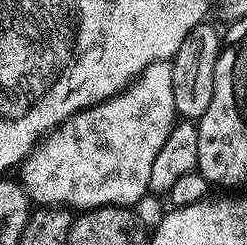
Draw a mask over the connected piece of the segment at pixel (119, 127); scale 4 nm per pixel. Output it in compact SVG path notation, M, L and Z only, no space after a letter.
M170 62L154 63L152 67L143 72L141 78L133 83L126 91L99 103L96 107L88 107L87 110L78 112L67 119L60 127L56 127L50 135L34 150L21 164L21 182L27 190L27 198L35 205L62 205L68 209L90 209L92 207L131 207L142 195L149 191L149 172L153 169L153 160L157 157L158 150L165 143L165 137L175 125L177 116L173 105L173 81L171 77Z

